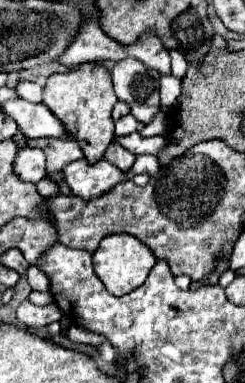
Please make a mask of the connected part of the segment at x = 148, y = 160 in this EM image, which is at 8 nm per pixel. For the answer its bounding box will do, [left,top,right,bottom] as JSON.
[127,154,159,176]

